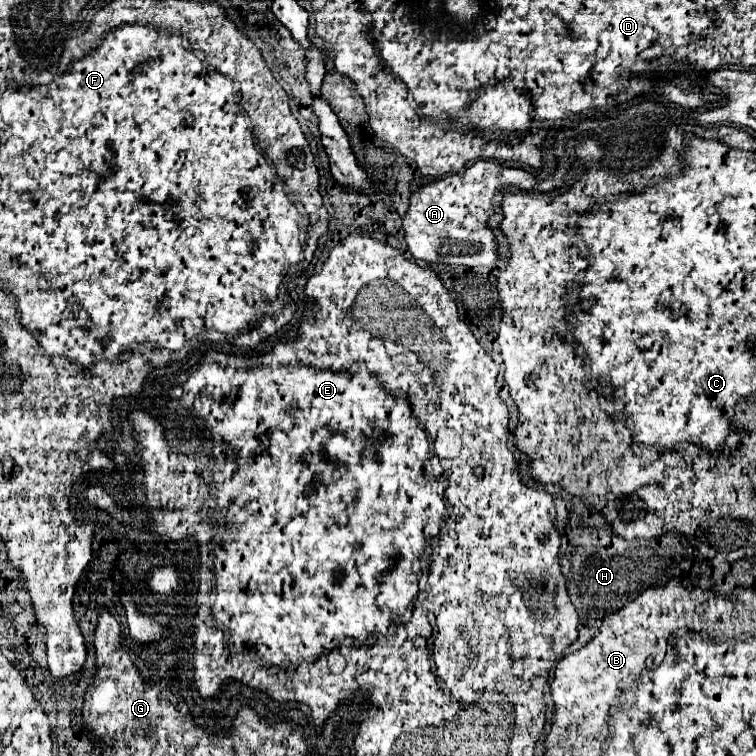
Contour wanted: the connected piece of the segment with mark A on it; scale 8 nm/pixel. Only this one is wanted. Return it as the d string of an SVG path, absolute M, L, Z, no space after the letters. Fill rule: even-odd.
M480 160L466 172L446 176L420 188L418 192L412 194L408 214L404 216L408 250L412 252L414 258L424 262L440 262L452 266L462 264L474 268L478 260L480 266L494 268L500 260L500 254L496 236L488 226L490 218L494 216L494 206L490 200L496 194L526 182L534 184L530 174L524 178L522 172L516 168L506 168L496 162Z

